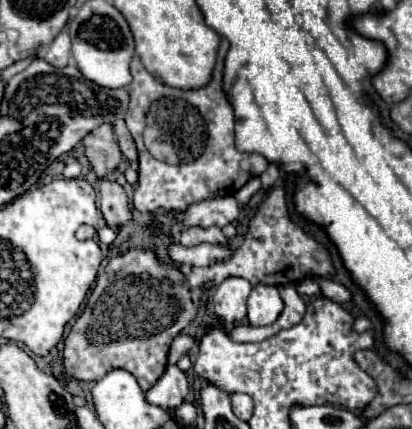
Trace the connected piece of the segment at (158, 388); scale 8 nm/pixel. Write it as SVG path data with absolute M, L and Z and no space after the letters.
M168 366L162 378L146 392L146 400L150 404L160 406L166 412L172 412L176 406L184 402L188 394L188 380L178 366Z

